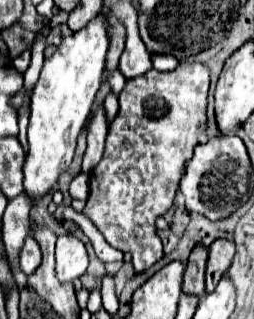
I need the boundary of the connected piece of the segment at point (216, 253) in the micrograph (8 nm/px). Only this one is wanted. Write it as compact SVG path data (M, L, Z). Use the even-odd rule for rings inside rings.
M217 239L213 241L213 245L209 245L209 259L207 259L207 293L211 293L221 275L229 269L231 261L235 255L235 243L227 241L227 239Z

